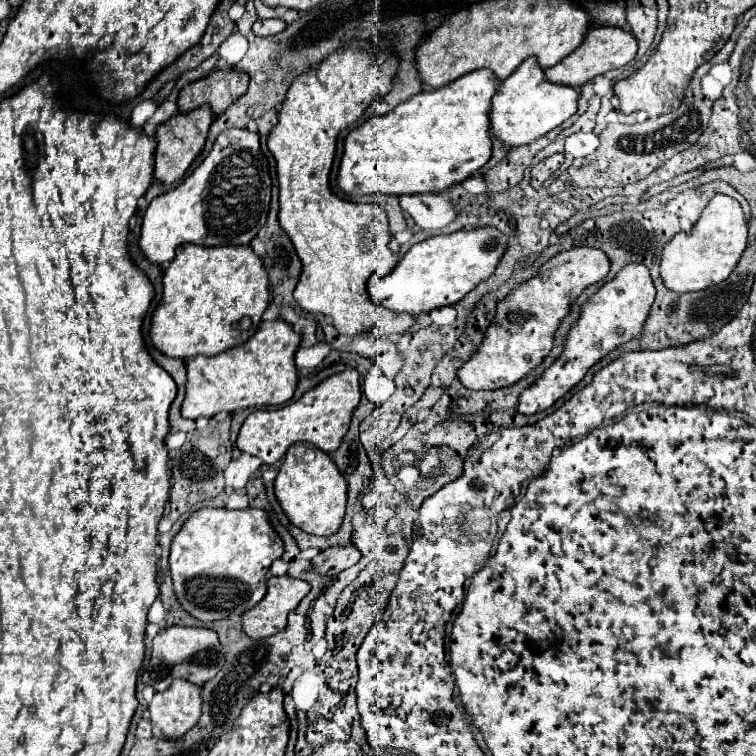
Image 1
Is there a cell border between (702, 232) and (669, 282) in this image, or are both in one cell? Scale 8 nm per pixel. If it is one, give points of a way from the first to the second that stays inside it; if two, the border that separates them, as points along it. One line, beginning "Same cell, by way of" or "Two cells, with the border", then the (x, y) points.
Same cell, by way of (689, 261)

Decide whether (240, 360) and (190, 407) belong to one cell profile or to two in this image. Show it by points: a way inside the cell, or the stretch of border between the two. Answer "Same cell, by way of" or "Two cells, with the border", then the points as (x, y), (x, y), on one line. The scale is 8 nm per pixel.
Same cell, by way of (226, 400)

